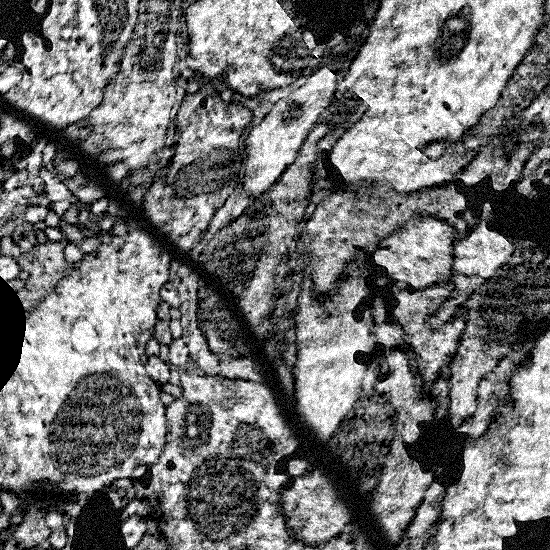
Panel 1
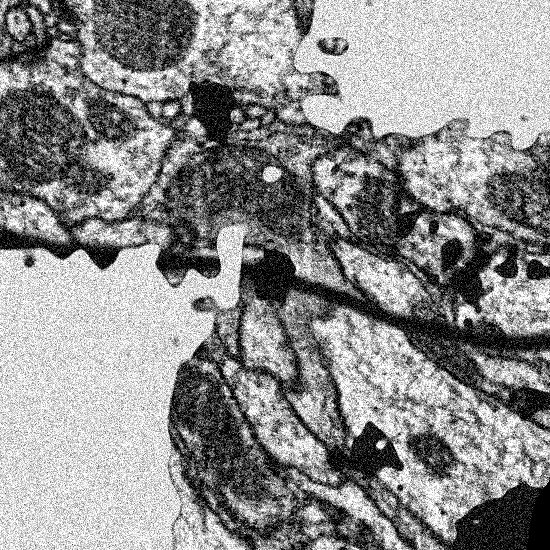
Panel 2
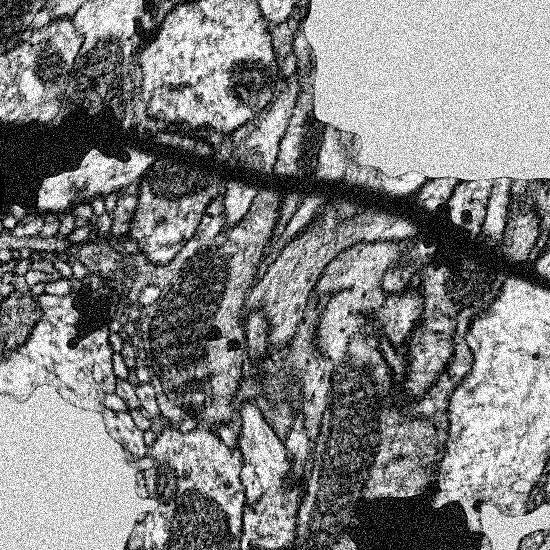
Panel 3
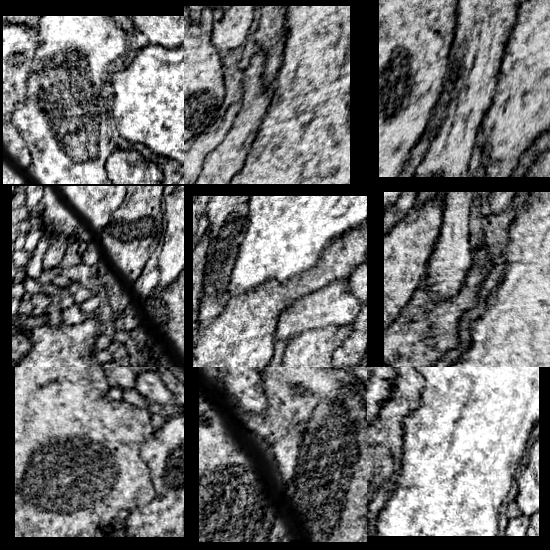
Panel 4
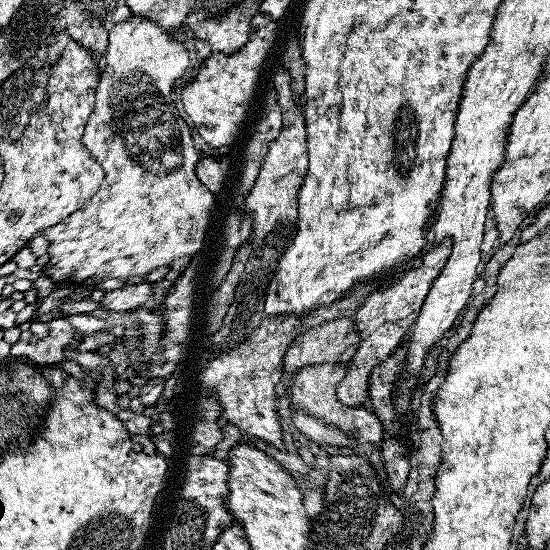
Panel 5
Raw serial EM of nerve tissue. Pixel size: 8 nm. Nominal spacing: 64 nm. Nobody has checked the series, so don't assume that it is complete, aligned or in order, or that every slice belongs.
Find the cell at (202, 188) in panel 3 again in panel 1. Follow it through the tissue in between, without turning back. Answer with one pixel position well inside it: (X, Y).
(205, 170)

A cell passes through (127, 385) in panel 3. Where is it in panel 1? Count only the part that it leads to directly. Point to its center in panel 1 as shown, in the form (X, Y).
(159, 372)

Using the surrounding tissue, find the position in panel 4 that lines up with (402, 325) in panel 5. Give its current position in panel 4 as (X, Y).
(403, 293)

